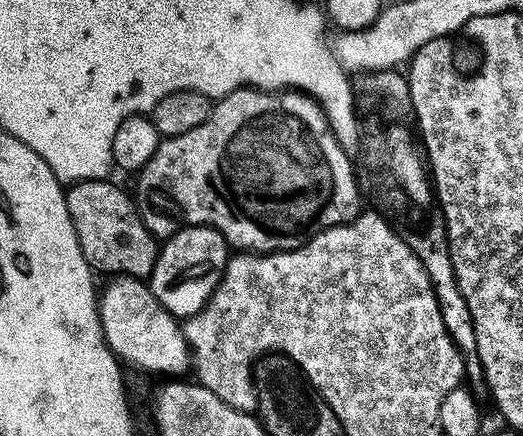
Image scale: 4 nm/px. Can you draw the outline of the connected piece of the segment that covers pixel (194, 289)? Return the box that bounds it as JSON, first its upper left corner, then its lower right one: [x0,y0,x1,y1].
[147,224,230,320]

